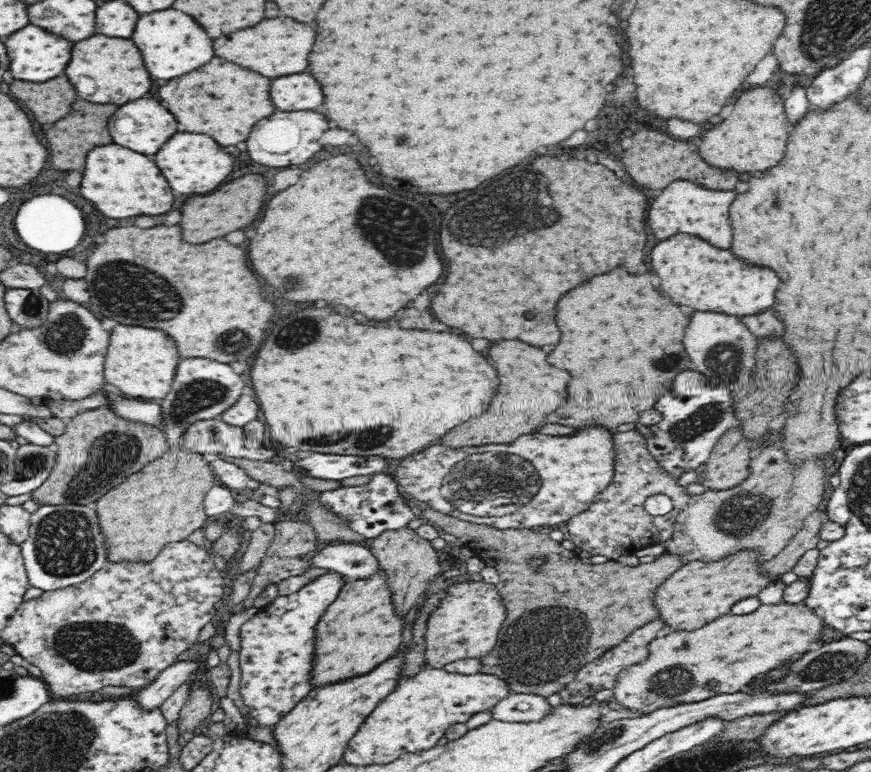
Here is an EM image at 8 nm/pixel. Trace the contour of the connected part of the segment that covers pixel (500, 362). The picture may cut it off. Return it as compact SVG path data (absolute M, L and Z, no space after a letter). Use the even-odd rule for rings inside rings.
M510 340L492 346L488 358L494 362L494 368L500 378L498 394L490 400L490 406L482 412L482 416L474 416L474 420L466 420L464 424L452 428L434 444L447 450L486 444L510 444L518 436L530 434L538 426L546 424L546 416L554 412L554 408L564 404L568 376L562 370L550 368L546 364L546 354L542 350Z

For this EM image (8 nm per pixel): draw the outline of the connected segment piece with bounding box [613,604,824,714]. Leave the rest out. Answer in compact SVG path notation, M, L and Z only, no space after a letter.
M782 604L782 606L762 606L754 614L746 616L726 614L694 632L674 632L670 636L651 640L647 646L646 660L626 668L615 679L614 698L629 710L650 714L660 708L698 703L720 694L734 694L742 691L748 680L754 679L754 676L776 668L784 658L796 652L806 653L818 645L823 629L823 620L810 612L807 606Z

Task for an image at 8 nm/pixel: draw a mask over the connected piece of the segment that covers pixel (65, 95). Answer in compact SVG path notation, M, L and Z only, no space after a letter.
M66 76L48 80L46 84L22 84L16 80L10 90L22 106L36 114L34 120L38 124L58 122L70 112L72 104L76 102L74 88L70 88Z

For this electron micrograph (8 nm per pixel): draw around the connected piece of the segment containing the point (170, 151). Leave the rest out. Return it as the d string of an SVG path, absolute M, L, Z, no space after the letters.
M176 132L154 156L154 160L176 194L206 194L218 188L218 184L232 174L234 166L234 158L224 152L222 146L218 146L210 136L196 132Z

